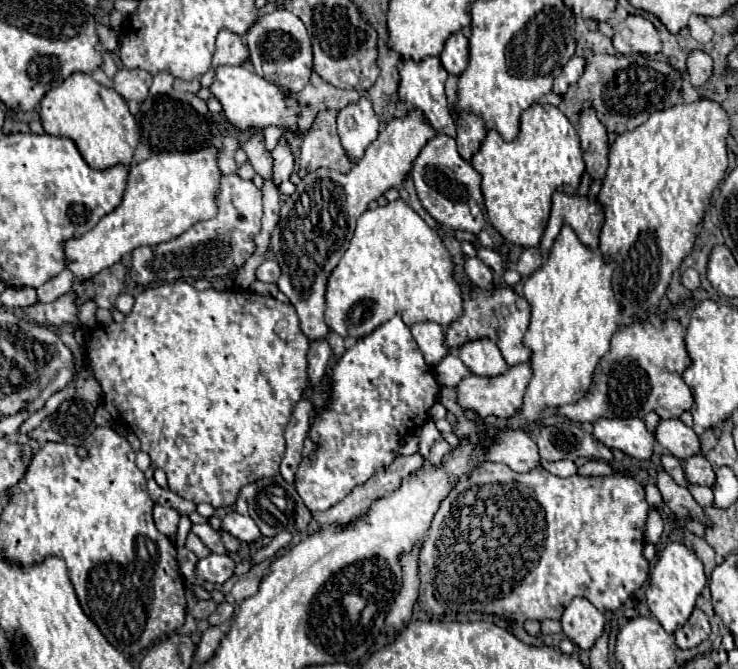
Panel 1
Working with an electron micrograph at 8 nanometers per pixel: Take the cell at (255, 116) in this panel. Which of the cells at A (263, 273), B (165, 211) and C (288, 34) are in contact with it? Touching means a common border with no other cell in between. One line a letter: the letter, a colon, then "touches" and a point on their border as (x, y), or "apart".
A: apart
B: apart
C: touches (271, 81)

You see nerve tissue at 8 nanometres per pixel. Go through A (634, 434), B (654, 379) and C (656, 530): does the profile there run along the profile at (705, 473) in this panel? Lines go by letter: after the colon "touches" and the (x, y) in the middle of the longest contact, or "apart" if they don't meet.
A: apart
B: apart
C: apart

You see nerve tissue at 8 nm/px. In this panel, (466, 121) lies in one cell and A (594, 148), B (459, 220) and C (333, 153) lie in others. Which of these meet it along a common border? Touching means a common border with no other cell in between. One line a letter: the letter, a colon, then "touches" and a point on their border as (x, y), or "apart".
A: apart
B: touches (459, 153)
C: apart

